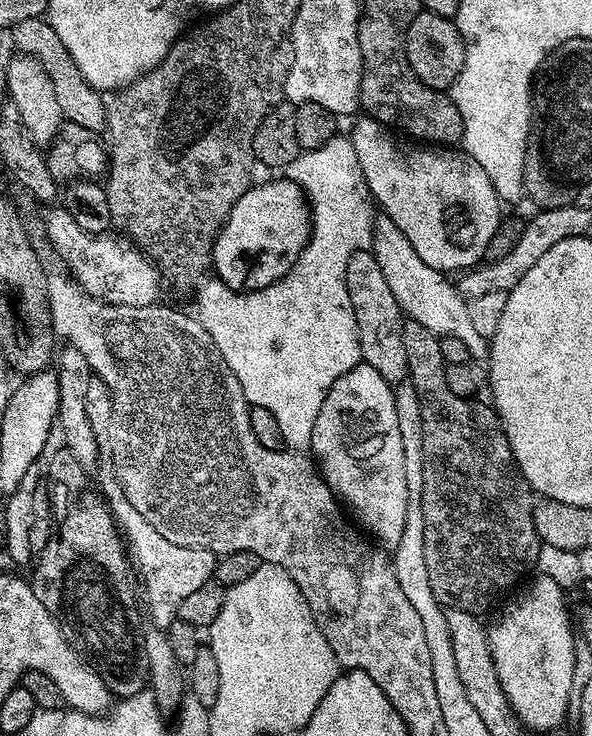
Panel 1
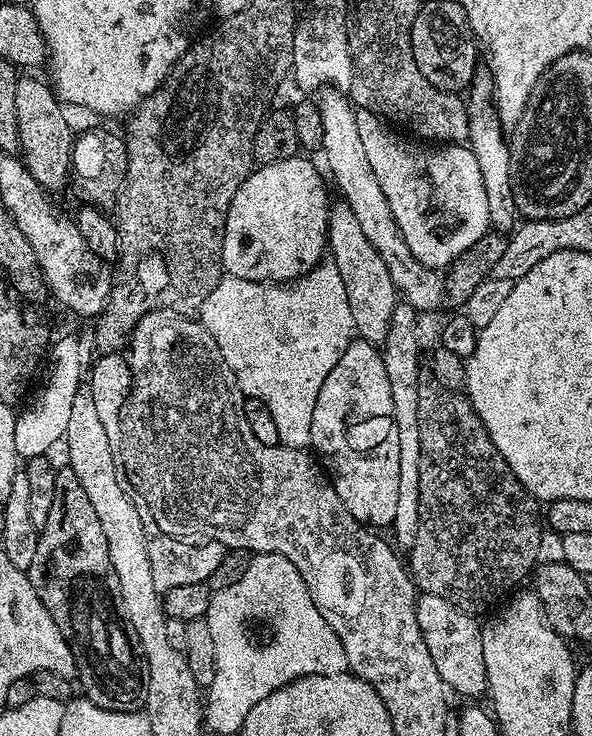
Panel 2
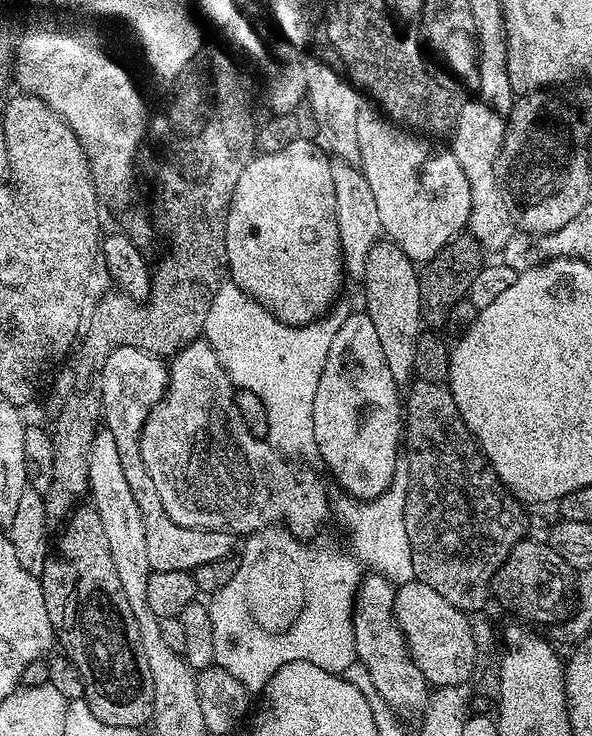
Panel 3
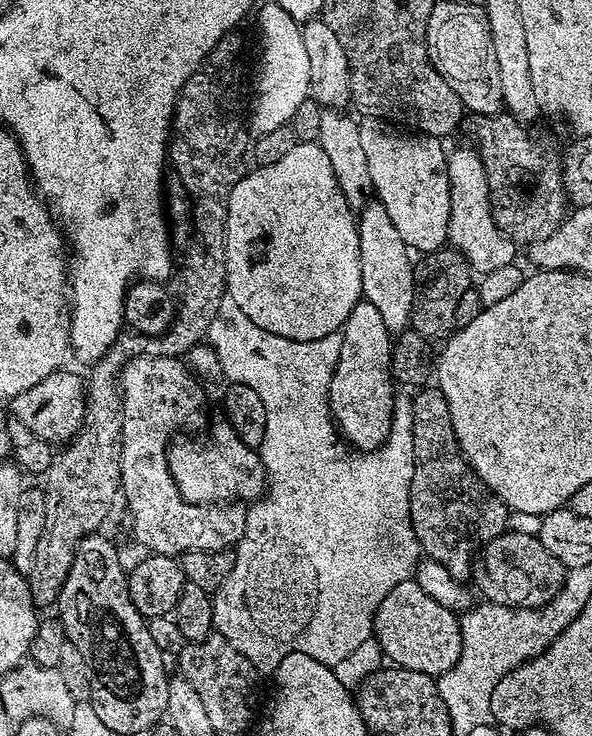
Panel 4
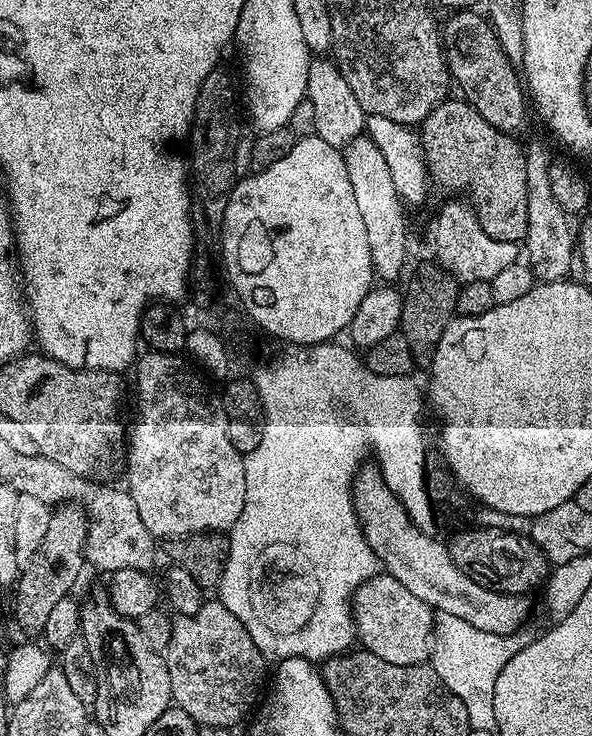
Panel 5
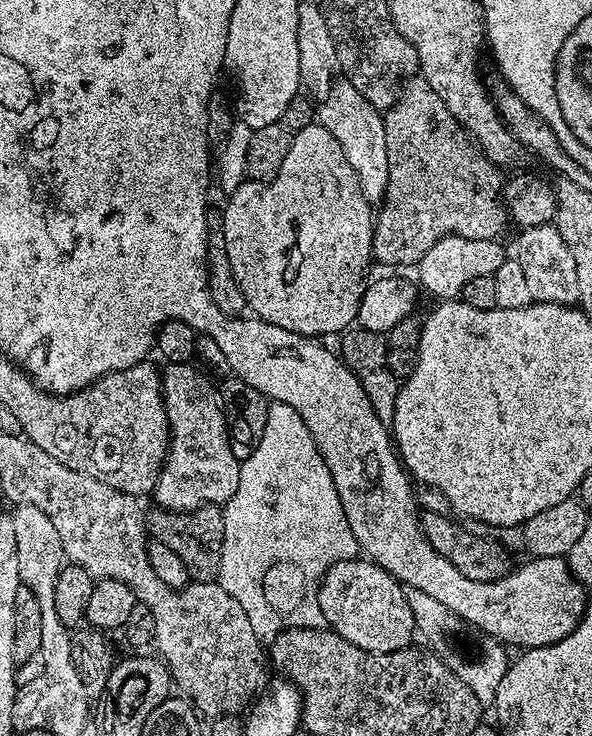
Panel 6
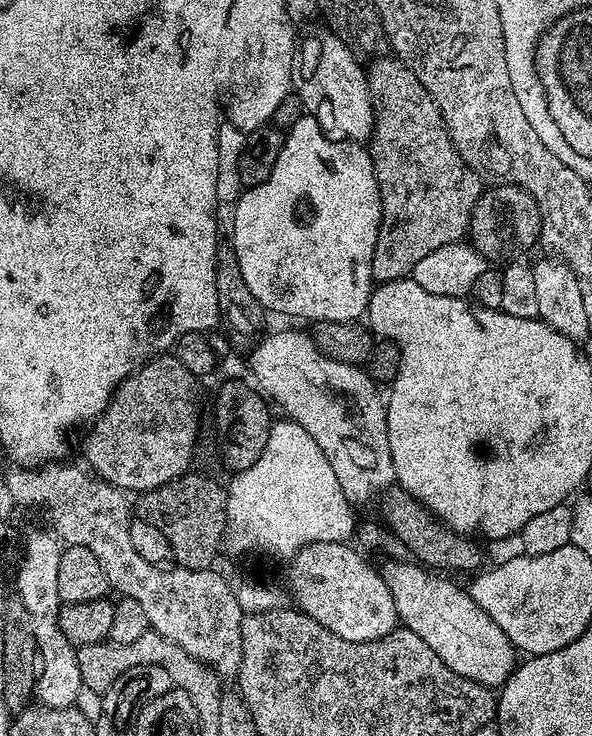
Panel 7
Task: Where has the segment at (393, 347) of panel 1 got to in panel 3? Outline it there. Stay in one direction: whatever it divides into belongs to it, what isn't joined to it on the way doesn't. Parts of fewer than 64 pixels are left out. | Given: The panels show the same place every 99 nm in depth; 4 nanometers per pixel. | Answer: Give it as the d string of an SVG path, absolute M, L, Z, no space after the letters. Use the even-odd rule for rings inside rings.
M333 159L330 175L334 177L334 202L338 214L338 236L342 259L344 259L344 270L351 279L353 276L360 282L367 274L370 252L382 240L378 206L374 202L374 190L370 190L370 182L366 182L363 171L355 163L347 160Z

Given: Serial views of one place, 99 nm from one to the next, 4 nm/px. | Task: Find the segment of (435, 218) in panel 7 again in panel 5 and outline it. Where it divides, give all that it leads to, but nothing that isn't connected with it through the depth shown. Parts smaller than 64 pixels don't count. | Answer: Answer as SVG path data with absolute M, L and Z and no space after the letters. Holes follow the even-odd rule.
M445 99L418 128L431 183L452 192L448 194L463 194L490 238L511 244L523 241L528 205L524 148L515 135L490 126L467 100L452 99Z

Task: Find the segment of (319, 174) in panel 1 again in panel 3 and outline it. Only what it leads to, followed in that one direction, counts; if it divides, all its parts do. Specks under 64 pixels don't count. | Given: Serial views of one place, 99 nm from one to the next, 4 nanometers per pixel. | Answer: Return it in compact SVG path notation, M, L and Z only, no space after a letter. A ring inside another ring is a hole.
M231 282L225 283L224 288L214 294L214 302L210 302L210 314L206 314L203 339L207 340L214 354L218 354L226 374L237 389L245 388L262 398L262 406L266 406L268 419L266 439L283 456L304 458L300 456L317 455L314 438L314 398L318 394L318 382L328 361L330 346L338 330L344 325L344 319L343 315L329 314L305 328L292 328L271 316L256 300L249 300L242 289Z

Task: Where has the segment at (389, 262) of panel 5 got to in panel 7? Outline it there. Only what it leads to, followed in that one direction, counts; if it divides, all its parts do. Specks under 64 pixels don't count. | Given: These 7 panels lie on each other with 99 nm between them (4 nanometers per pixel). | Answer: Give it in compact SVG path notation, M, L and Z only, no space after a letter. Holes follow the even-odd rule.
M331 30L325 33L325 36L319 37L318 66L310 77L311 83L316 83L321 98L328 103L328 112L332 115L337 130L344 135L341 137L352 142L367 141L371 137L372 127L376 125L376 111L372 108L372 91L368 89L365 65L356 61L357 53L352 45Z

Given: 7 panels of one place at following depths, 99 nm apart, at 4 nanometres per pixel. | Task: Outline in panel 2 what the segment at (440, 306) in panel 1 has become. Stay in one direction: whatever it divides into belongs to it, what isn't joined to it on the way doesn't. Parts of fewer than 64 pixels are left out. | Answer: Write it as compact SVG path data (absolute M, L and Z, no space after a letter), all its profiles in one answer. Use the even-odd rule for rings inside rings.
M324 90L319 96L322 157L324 156L341 194L344 195L341 196L343 201L354 210L354 216L361 223L366 238L370 238L370 246L374 246L374 250L382 254L382 262L386 262L386 270L390 270L390 278L397 293L417 313L434 311L446 300L441 273L435 268L427 268L422 262L418 262L418 258L414 258L414 254L410 254L410 246L406 246L406 238L402 238L402 230L398 230L398 222L394 222L394 214L390 214L390 202L386 202L386 194L382 194L382 186L378 186L378 178L370 167L370 161L366 159L366 149L362 147L362 138L358 135L356 125L356 108L351 99L340 90Z

